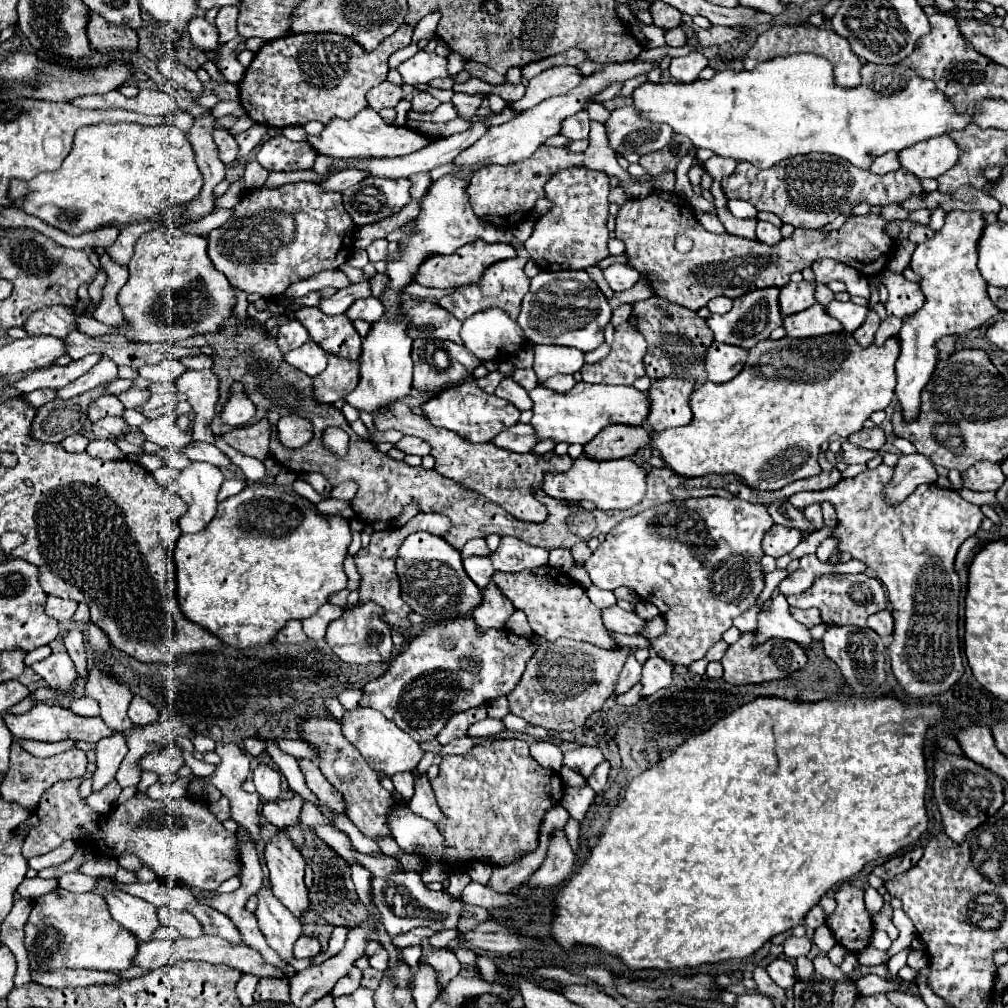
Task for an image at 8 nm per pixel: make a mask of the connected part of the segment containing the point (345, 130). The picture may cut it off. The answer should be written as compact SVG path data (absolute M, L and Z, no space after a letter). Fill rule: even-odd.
M366 107L354 119L334 119L324 125L320 135L308 135L306 139L312 149L320 155L328 155L334 159L352 159L352 157L402 157L414 153L430 143L428 137L408 129L408 127L394 127L388 125L374 109Z

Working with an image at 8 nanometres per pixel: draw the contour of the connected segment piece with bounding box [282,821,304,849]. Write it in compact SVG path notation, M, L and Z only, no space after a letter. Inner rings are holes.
M300 821L294 823L294 825L288 825L286 829L282 829L282 833L290 837L290 841L294 843L296 849L302 849L302 845L304 845L304 833L302 833L302 825L300 825Z

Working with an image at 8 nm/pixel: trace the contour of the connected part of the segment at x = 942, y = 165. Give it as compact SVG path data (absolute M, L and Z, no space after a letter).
M946 135L920 141L918 145L906 147L898 153L898 159L904 169L912 171L920 179L936 179L962 157L958 143Z

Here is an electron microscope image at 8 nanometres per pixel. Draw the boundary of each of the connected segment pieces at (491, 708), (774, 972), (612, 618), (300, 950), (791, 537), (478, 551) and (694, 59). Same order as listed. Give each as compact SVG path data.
M506 697L494 699L494 703L490 703L490 705L488 705L488 717L502 719L504 715L508 715L508 701L506 701Z
M774 959L768 967L766 967L768 975L772 977L772 981L776 985L780 985L782 989L792 989L796 983L796 975L794 975L794 965L786 959Z
M618 605L602 609L602 621L608 631L636 635L644 629L644 621L634 611L624 611Z
M300 935L300 939L294 943L294 955L296 959L304 959L304 957L314 957L322 951L322 945L316 937L310 935Z
M774 525L762 539L762 551L764 551L764 555L778 559L778 557L790 553L800 541L802 541L802 537L796 529Z
M474 539L474 541L470 541L460 553L462 553L462 557L466 559L466 557L470 557L470 555L490 555L492 551L488 549L488 545L486 545L484 539Z
M690 53L686 57L676 57L670 61L670 75L680 83L692 83L698 73L708 65L708 59L702 53Z

